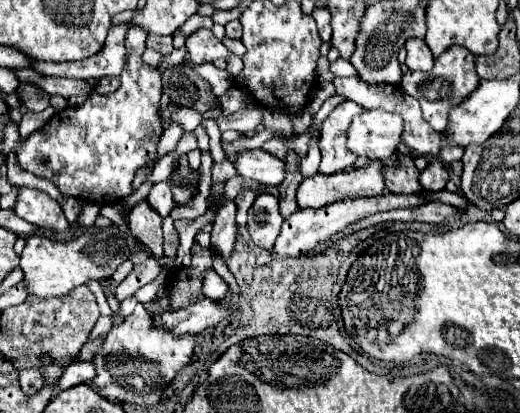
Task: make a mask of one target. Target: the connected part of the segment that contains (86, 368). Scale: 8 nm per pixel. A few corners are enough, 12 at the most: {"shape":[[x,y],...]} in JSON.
{"shape":[[92,361],[72,363],[60,377],[58,387],[92,381]]}

